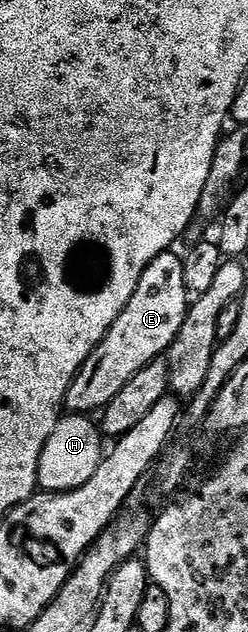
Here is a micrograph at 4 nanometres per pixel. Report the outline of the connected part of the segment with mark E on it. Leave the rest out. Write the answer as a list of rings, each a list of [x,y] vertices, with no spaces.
[[[176,250],[164,251],[139,277],[139,285],[135,293],[131,293],[131,301],[119,313],[115,325],[105,335],[102,343],[87,357],[81,366],[81,372],[69,386],[64,406],[70,412],[100,412],[151,361],[162,358],[177,339],[179,329],[183,329],[183,321],[189,312],[187,285],[183,285],[183,258],[176,255]]]

